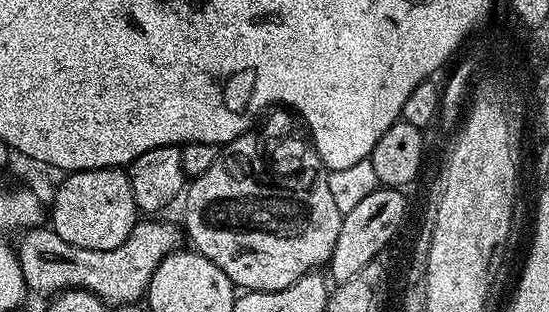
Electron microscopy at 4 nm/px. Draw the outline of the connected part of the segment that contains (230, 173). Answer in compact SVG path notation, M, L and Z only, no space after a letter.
M222 155L200 177L190 179L184 191L186 199L186 223L184 231L192 242L193 250L208 257L231 279L235 288L242 291L279 291L288 289L300 277L317 272L321 265L329 264L332 249L336 249L336 237L340 233L342 212L336 207L333 191L326 191L330 183L318 183L314 191L302 191L302 195L278 195L278 191L262 191L258 183L250 183L242 175L242 167L234 163L242 155Z

